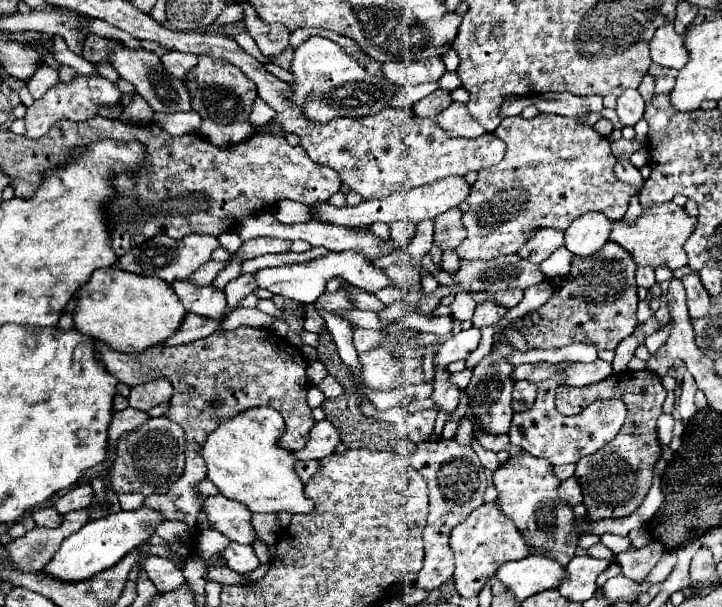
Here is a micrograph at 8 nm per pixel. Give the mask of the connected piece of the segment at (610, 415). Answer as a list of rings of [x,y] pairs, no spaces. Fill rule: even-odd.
[[[561,377],[539,383],[539,395],[533,407],[529,411],[513,415],[509,439],[513,445],[529,451],[535,457],[547,459],[551,465],[567,465],[567,463],[577,463],[581,457],[591,455],[599,451],[605,443],[609,443],[621,429],[627,409],[625,403],[621,403],[619,399],[597,400],[579,415],[573,417],[561,415],[553,403],[557,385],[563,385]]]

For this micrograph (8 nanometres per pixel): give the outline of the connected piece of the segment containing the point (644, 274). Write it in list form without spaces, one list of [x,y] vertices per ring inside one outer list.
[[[637,267],[635,279],[639,287],[645,287],[648,290],[651,289],[656,283],[653,267]]]

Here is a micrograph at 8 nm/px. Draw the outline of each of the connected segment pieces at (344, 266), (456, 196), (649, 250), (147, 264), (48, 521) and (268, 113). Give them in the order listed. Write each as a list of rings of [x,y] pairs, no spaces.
[[[329,251],[323,257],[311,259],[307,263],[293,263],[293,265],[283,265],[283,267],[271,267],[271,269],[261,269],[255,273],[257,283],[261,289],[269,289],[273,295],[283,295],[287,299],[299,301],[299,303],[315,303],[323,293],[325,285],[333,277],[341,277],[347,283],[367,291],[367,293],[377,293],[383,287],[393,285],[391,279],[385,275],[383,269],[373,267],[365,255],[357,255],[357,251]]]
[[[451,177],[451,179],[439,179],[429,185],[415,187],[411,191],[397,191],[385,199],[373,199],[373,201],[363,201],[355,207],[333,207],[329,203],[319,203],[313,207],[313,219],[333,223],[333,225],[345,225],[345,227],[369,227],[377,221],[381,223],[391,223],[391,221],[411,221],[419,223],[423,219],[435,219],[437,215],[445,213],[451,207],[459,207],[467,197],[469,197],[471,185],[465,181],[465,177]]]
[[[673,201],[655,205],[653,209],[645,211],[635,225],[625,225],[623,221],[613,221],[613,231],[611,231],[611,241],[621,245],[631,257],[635,259],[637,265],[661,265],[669,263],[671,269],[679,269],[687,265],[687,253],[683,249],[683,243],[689,239],[693,233],[693,225],[697,225],[697,217],[691,217],[685,213],[683,207],[675,205]]]
[[[159,235],[159,237],[145,241],[141,247],[131,249],[125,257],[121,257],[119,267],[129,273],[151,275],[151,277],[159,277],[167,283],[173,283],[175,279],[187,279],[195,269],[199,269],[203,263],[207,263],[211,259],[211,253],[217,247],[219,247],[219,241],[217,241],[217,237],[211,237],[211,235],[187,235],[187,237],[183,237],[183,241],[169,239],[167,235]]]
[[[41,507],[41,509],[35,509],[31,513],[33,521],[41,527],[59,527],[61,521],[63,521],[63,515],[57,513],[55,507]]]
[[[259,96],[255,99],[251,115],[249,115],[249,123],[251,125],[263,125],[269,119],[275,117],[275,111],[265,103]]]

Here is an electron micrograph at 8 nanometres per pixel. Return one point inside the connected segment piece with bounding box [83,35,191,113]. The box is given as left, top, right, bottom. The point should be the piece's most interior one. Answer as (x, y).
(162, 91)

